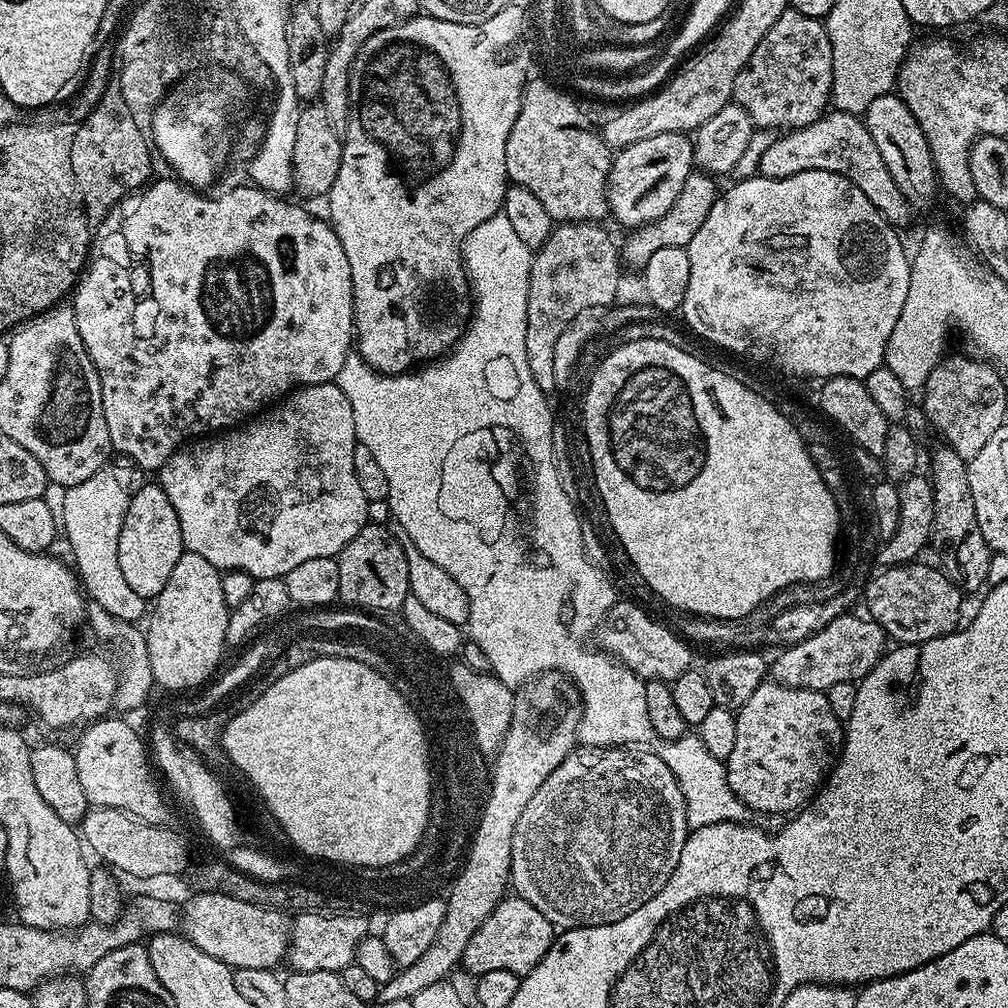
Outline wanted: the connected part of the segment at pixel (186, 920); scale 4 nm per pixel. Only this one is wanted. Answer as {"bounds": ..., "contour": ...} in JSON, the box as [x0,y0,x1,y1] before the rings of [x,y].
{"bounds":[182,892,290,969],"contour":[[[196,892],[193,900],[182,908],[182,935],[198,946],[210,958],[227,964],[229,968],[275,969],[276,963],[288,955],[290,920],[283,912],[272,908],[259,908],[250,902],[230,898],[217,892]]]}

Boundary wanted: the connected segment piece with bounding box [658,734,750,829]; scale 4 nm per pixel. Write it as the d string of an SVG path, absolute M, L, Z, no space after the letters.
M685 734L677 740L665 740L658 748L662 762L670 766L674 778L678 778L686 802L686 818L689 829L710 826L718 822L740 822L749 815L749 808L736 797L728 785L728 769L725 761L714 758L706 746L702 746L699 735Z

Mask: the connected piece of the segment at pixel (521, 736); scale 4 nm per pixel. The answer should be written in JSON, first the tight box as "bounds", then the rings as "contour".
{"bounds":[375,672,584,1005],"contour":[[[539,672],[537,676],[525,679],[524,683],[515,689],[512,697],[512,717],[510,726],[506,730],[504,740],[500,744],[499,752],[495,753],[496,769],[490,772],[490,787],[483,801],[484,809],[480,812],[480,825],[472,836],[472,849],[467,849],[466,859],[459,869],[458,875],[451,881],[444,900],[444,921],[438,926],[438,934],[434,942],[430,942],[430,950],[422,954],[421,958],[406,968],[400,968],[390,982],[379,988],[375,1003],[380,1005],[393,1000],[412,999],[426,986],[432,986],[440,981],[447,981],[451,972],[458,968],[464,957],[466,942],[474,938],[474,930],[482,926],[482,922],[496,908],[501,900],[505,899],[510,888],[512,875],[512,839],[514,826],[518,826],[518,818],[522,818],[522,810],[526,810],[526,802],[534,798],[538,786],[546,782],[546,778],[553,770],[578,747],[580,735],[580,719],[584,713],[584,702],[580,698],[580,691],[571,676],[562,672]]]}

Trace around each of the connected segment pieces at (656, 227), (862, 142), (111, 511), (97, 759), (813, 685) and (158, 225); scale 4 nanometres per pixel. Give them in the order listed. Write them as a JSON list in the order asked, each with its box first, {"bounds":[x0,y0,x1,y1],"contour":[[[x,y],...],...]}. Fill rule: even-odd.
[{"bounds":[622,170,718,270],"contour":[[[693,170],[688,176],[688,181],[682,186],[682,194],[678,194],[674,206],[670,206],[670,210],[666,210],[662,218],[643,224],[641,228],[631,229],[625,235],[628,237],[625,238],[624,244],[622,240],[623,263],[627,267],[629,264],[636,270],[642,270],[646,262],[650,262],[650,254],[658,250],[666,250],[666,246],[687,248],[696,231],[702,227],[702,222],[706,222],[706,214],[710,214],[710,206],[714,206],[718,195],[718,187],[716,188],[715,183],[717,184],[717,181],[709,173]]]},{"bounds":[759,111,914,226],"contour":[[[825,111],[823,116],[812,122],[810,126],[793,128],[777,135],[774,146],[762,154],[759,175],[766,178],[790,178],[806,170],[826,170],[844,176],[885,216],[888,223],[901,226],[914,212],[911,204],[898,190],[894,178],[890,178],[890,170],[886,170],[886,162],[882,162],[882,154],[878,154],[878,146],[874,146],[874,138],[870,138],[870,130],[864,125],[860,116],[849,112]]]},{"bounds":[62,470,130,593],"contour":[[[102,470],[86,482],[78,482],[78,486],[65,488],[64,505],[62,514],[64,515],[63,535],[68,535],[68,544],[72,547],[72,556],[76,559],[74,571],[82,585],[85,593],[91,592],[121,592],[130,593],[130,585],[122,574],[122,566],[118,566],[118,534],[122,534],[122,518],[126,518],[128,509],[129,489],[124,489],[124,484],[109,470]]]},{"bounds":[74,718,172,825],"contour":[[[101,718],[89,723],[74,747],[78,782],[82,782],[82,790],[86,790],[89,805],[117,808],[148,824],[167,825],[172,812],[164,797],[165,789],[150,763],[150,752],[145,741],[140,741],[139,734],[126,721],[112,719]]]},{"bounds":[770,614,886,693],"contour":[[[845,614],[834,618],[812,637],[789,644],[770,664],[770,676],[777,684],[827,693],[834,682],[859,682],[886,651],[886,637],[875,620]]]},{"bounds":[70,178,354,473],"contour":[[[169,178],[157,179],[131,196],[125,196],[109,210],[101,224],[95,225],[92,250],[74,289],[70,307],[76,315],[78,334],[82,334],[82,342],[98,370],[102,410],[113,449],[152,473],[160,469],[177,448],[193,438],[204,438],[243,425],[293,389],[306,384],[333,383],[338,370],[342,370],[342,362],[346,362],[354,348],[350,261],[346,259],[346,250],[342,250],[338,234],[327,219],[319,220],[306,209],[287,204],[279,195],[255,186],[241,186],[211,196],[193,191],[179,179]]]}]

